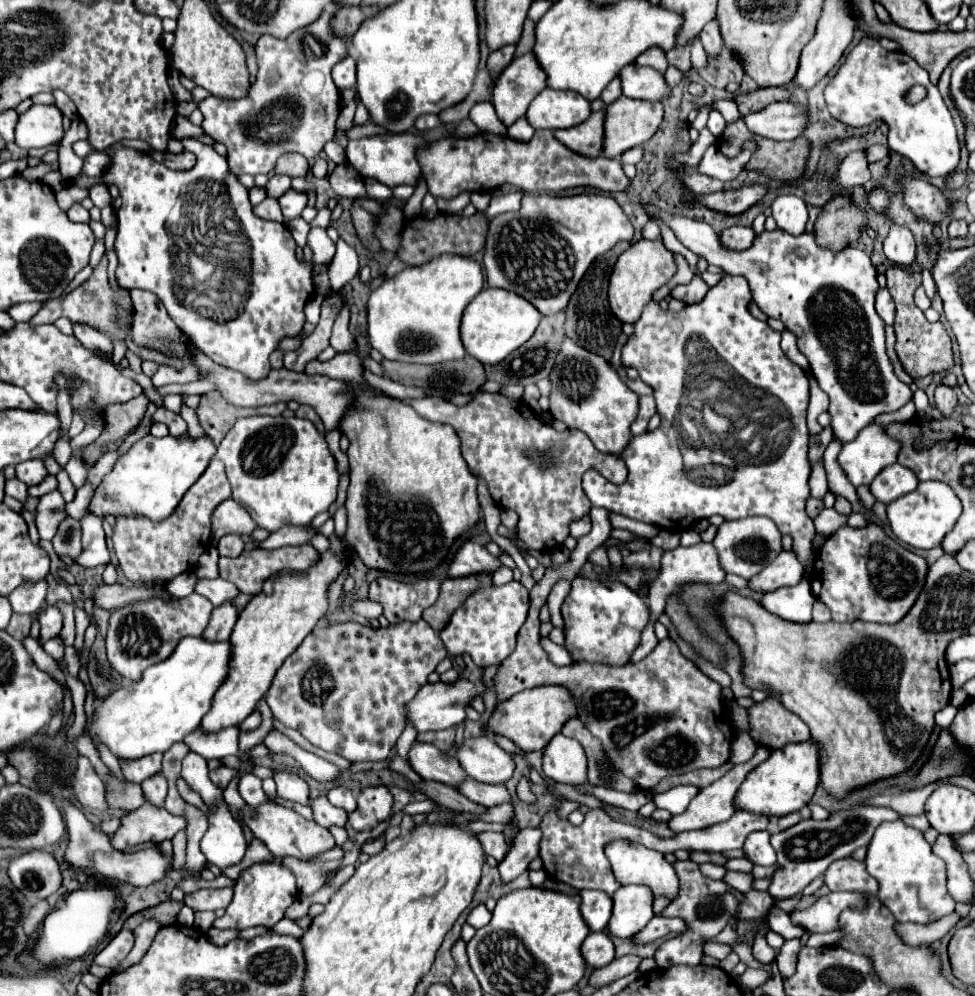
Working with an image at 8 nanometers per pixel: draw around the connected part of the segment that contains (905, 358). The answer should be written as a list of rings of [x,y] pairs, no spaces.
[[[898,266],[888,268],[886,272],[886,280],[888,280],[888,290],[894,298],[896,304],[896,320],[894,320],[894,330],[896,330],[896,352],[898,358],[904,366],[904,370],[912,376],[912,378],[920,378],[926,374],[940,374],[952,368],[952,344],[950,344],[950,336],[944,330],[944,326],[940,322],[928,322],[924,318],[924,312],[914,304],[914,290],[922,284],[920,272],[912,272],[908,270],[900,270]]]

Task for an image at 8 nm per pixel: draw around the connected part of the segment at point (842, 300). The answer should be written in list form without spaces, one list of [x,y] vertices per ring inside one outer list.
[[[646,206],[648,216],[662,218],[676,234],[676,238],[694,254],[704,256],[708,264],[720,266],[726,274],[738,274],[744,276],[750,284],[752,298],[760,306],[762,312],[766,312],[772,318],[778,318],[784,322],[788,330],[792,330],[798,336],[798,348],[808,358],[810,368],[820,384],[820,388],[830,396],[830,416],[832,416],[832,430],[834,436],[838,436],[842,442],[854,440],[854,436],[868,426],[874,416],[884,412],[896,412],[902,408],[908,400],[912,400],[912,390],[908,384],[900,382],[894,374],[892,362],[886,354],[884,346],[884,322],[874,310],[874,300],[878,292],[878,272],[872,266],[868,254],[860,248],[846,246],[840,252],[834,252],[830,248],[820,248],[816,244],[814,232],[804,232],[800,236],[792,236],[780,228],[774,232],[764,230],[756,236],[752,248],[742,252],[732,252],[720,246],[718,234],[700,220],[684,218],[678,214],[668,214],[656,206]]]

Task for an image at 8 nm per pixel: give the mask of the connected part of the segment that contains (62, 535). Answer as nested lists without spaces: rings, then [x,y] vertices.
[[[66,516],[66,520],[60,522],[60,528],[56,532],[56,536],[52,538],[54,550],[58,556],[70,556],[76,562],[76,556],[80,556],[82,552],[82,528],[80,528],[80,520],[74,520],[70,516]]]

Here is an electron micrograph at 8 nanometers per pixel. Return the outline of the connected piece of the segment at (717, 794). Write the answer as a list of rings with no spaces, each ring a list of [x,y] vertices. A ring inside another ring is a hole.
[[[758,746],[756,754],[754,754],[748,762],[734,766],[734,768],[732,768],[728,774],[724,774],[720,780],[716,780],[716,782],[712,782],[710,786],[702,788],[702,790],[694,796],[694,800],[690,802],[690,806],[688,806],[688,810],[686,810],[686,812],[682,812],[680,816],[672,816],[672,818],[668,820],[668,828],[670,828],[672,832],[700,830],[700,826],[706,826],[706,828],[708,828],[708,826],[714,826],[714,824],[720,824],[720,822],[728,820],[728,818],[734,814],[734,806],[732,806],[734,794],[736,794],[736,790],[740,788],[740,784],[744,782],[746,774],[748,774],[748,772],[752,772],[752,770],[754,770],[760,762],[764,762],[768,756],[770,756],[770,750],[768,750],[768,748],[764,748],[764,746]]]

